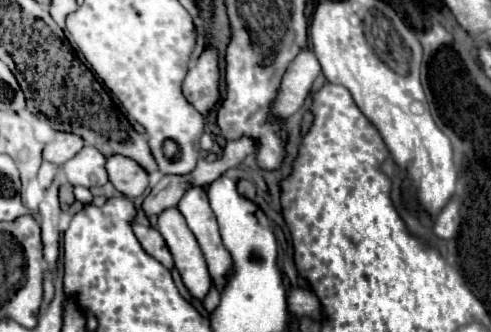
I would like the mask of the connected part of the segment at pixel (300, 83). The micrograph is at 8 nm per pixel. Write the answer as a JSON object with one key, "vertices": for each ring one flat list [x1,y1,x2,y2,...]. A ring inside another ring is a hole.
{"vertices":[[309,48,303,50,291,62,287,74,283,76,281,94,273,102,273,112,279,114,281,118,289,118,291,114,295,114,303,106,303,102,309,94,309,88,319,74,321,74,321,66,319,66,315,54]]}

